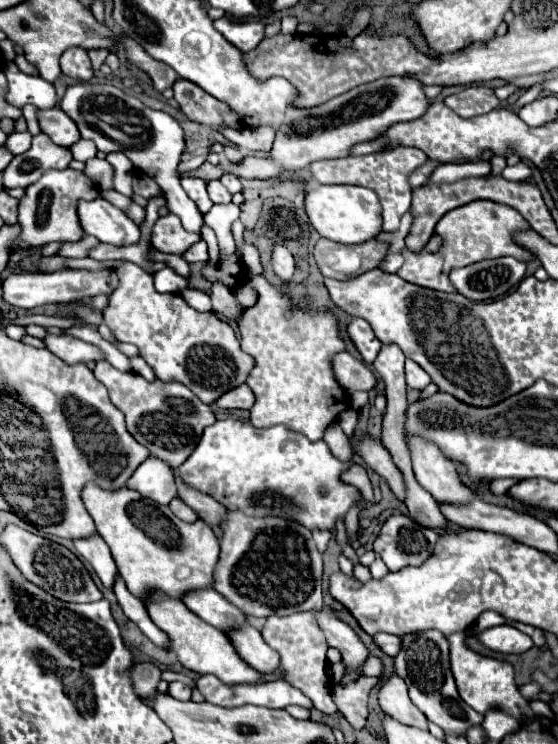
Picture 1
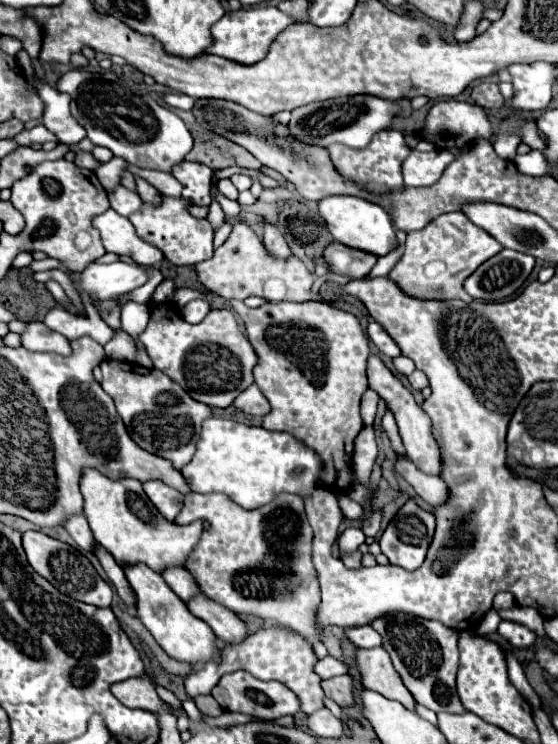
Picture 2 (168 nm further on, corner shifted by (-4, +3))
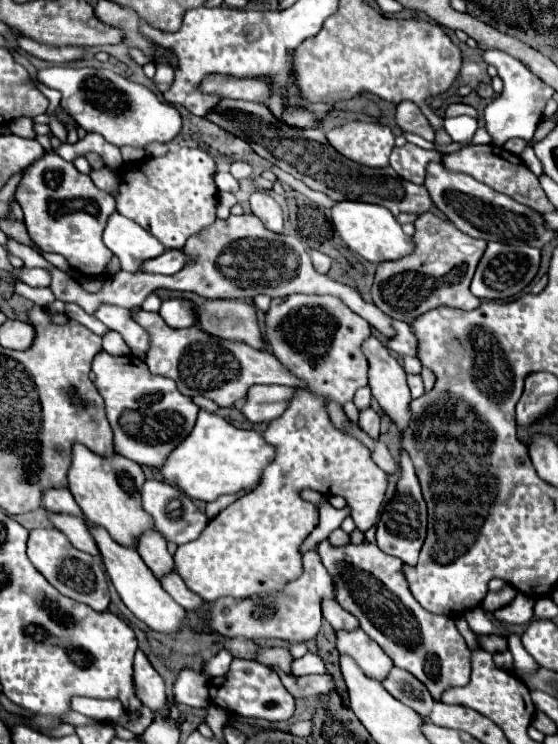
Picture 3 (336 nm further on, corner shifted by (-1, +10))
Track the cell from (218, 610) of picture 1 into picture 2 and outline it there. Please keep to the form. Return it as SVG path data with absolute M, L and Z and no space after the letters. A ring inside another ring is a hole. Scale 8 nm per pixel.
M166 569L164 573L166 583L170 585L170 589L182 599L182 601L190 601L196 595L202 595L196 579L192 577L192 573L188 569Z

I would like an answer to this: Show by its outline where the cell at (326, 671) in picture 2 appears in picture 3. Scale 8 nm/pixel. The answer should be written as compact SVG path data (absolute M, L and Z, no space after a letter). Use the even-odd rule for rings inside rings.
M305 654L303 658L293 660L291 664L291 674L295 676L305 676L305 674L325 674L325 664L321 662L321 658L317 658L317 654Z

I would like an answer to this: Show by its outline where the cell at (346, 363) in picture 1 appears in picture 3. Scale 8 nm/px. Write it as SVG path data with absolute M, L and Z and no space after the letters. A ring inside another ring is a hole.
M369 336L363 342L361 350L369 362L369 388L373 398L379 402L383 412L403 430L405 422L409 422L411 402L403 366L375 336Z

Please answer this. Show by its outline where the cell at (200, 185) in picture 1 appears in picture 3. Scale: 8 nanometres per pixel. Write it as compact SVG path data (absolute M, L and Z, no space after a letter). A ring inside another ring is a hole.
M179 148L177 152L169 152L159 158L143 158L139 162L125 164L119 170L119 186L113 196L117 212L135 220L165 248L179 250L185 246L189 236L215 222L215 172L215 160L199 148Z

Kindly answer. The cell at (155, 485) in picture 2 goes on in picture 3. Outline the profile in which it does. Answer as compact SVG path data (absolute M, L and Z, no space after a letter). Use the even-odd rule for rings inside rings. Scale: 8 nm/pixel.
M147 480L143 484L141 506L153 518L155 532L159 532L167 542L173 542L177 546L195 540L205 530L205 526L209 524L209 518L205 516L205 512L201 512L187 494L179 492L175 486L161 482L161 480Z

